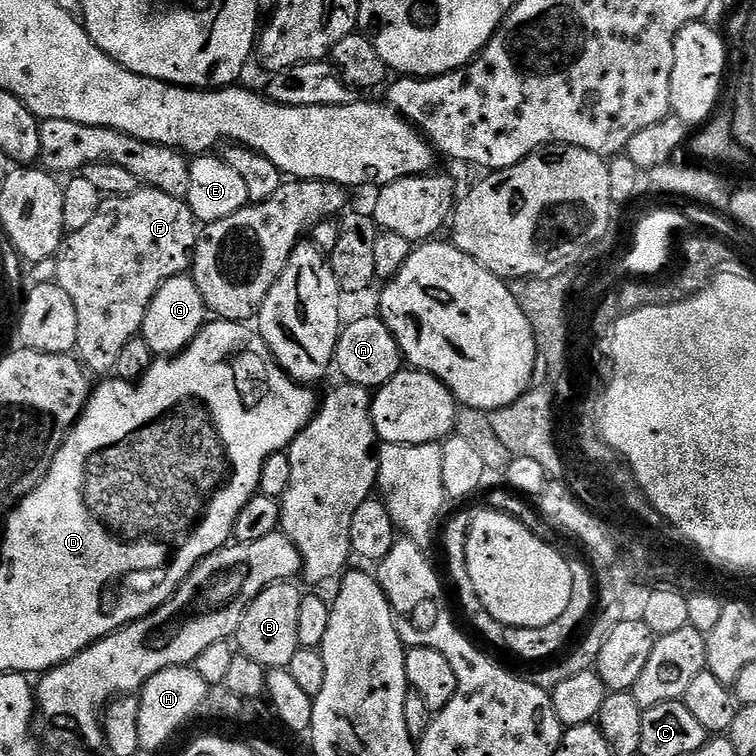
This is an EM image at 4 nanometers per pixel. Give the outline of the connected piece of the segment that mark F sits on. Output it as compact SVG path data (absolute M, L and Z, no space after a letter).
M147 186L137 187L135 192L131 192L125 196L108 196L101 199L98 206L98 214L94 214L94 218L90 218L90 222L86 226L82 226L82 230L69 232L65 235L64 241L60 243L60 249L56 251L54 257L54 265L56 264L56 276L54 276L54 280L62 290L66 290L67 297L74 304L74 314L76 315L78 326L74 352L81 365L89 373L107 372L104 374L108 374L113 371L118 354L121 353L122 348L130 339L140 336L140 328L144 324L144 315L154 298L154 294L158 290L158 286L162 286L162 282L166 282L170 278L185 275L191 269L197 239L198 221L195 214L189 210L187 203L179 196L171 196L162 190Z

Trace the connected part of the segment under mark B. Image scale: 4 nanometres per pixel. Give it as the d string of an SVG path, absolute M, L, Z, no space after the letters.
M281 582L263 588L254 599L248 602L240 617L240 625L234 633L234 644L246 658L254 658L266 670L287 669L290 658L300 649L298 642L298 606L302 595L295 583Z

